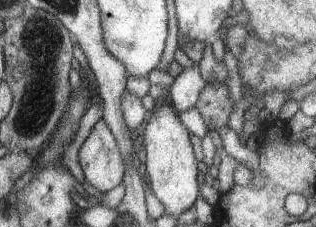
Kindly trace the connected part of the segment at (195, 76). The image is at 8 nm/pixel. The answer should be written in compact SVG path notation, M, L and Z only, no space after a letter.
M195 62L191 67L185 67L174 78L173 84L169 87L169 98L176 105L177 112L185 112L196 106L201 90L207 88L207 82L201 78L199 64Z

